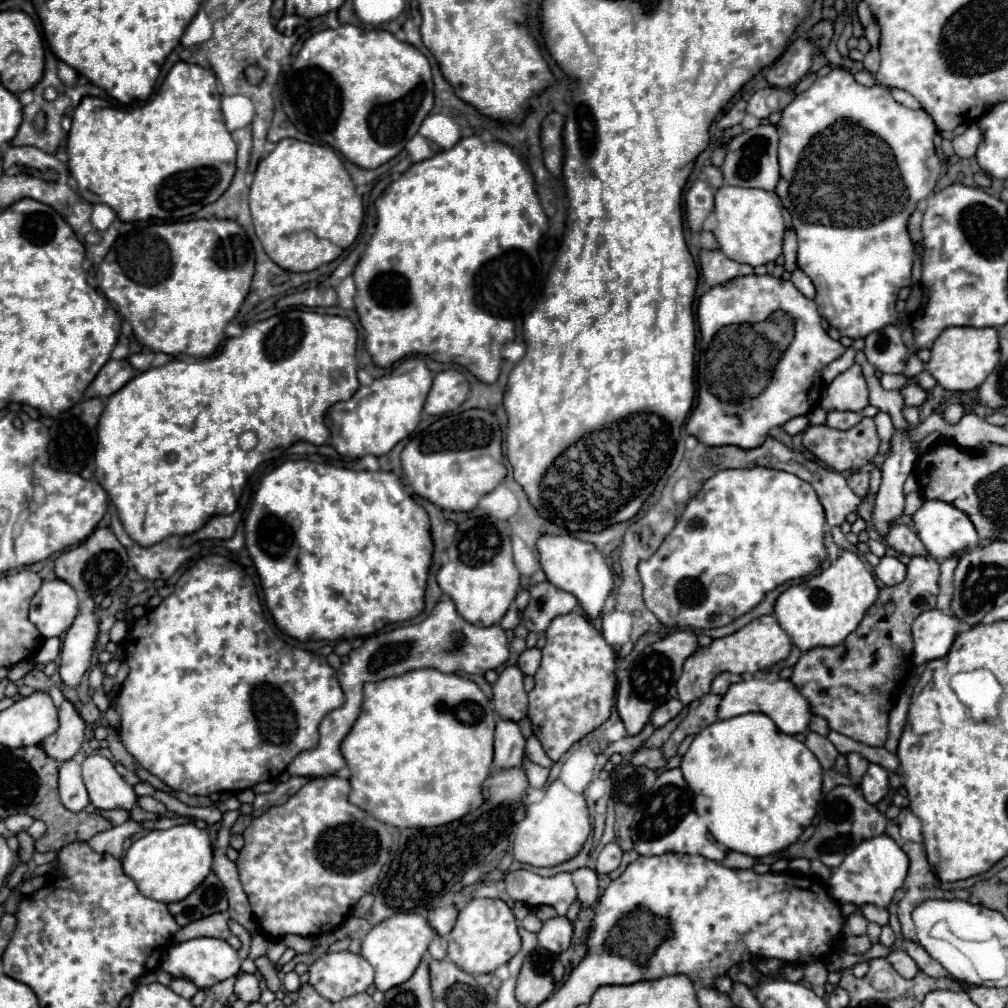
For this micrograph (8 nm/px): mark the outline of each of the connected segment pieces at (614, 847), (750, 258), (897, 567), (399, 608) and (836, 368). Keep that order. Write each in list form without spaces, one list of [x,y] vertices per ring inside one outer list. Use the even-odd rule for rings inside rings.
[[[617,842],[607,844],[607,846],[601,850],[599,858],[597,858],[597,874],[609,874],[609,872],[613,872],[615,868],[619,868],[621,856],[623,856],[623,852],[621,852],[621,848],[619,848]]]
[[[721,186],[715,194],[715,218],[717,228],[713,230],[713,234],[719,242],[721,252],[731,260],[749,266],[761,266],[777,260],[777,256],[781,254],[785,224],[779,200],[771,192],[757,188]]]
[[[883,556],[881,562],[877,564],[875,568],[875,574],[877,578],[887,584],[887,586],[893,586],[893,584],[899,584],[905,580],[905,574],[907,574],[907,568],[903,562],[899,562],[895,556]]]
[[[287,460],[273,472],[269,472],[263,480],[259,490],[255,492],[251,512],[245,520],[245,544],[255,562],[255,568],[261,578],[261,586],[265,592],[265,604],[275,618],[275,624],[285,634],[297,640],[339,640],[339,638],[357,638],[369,636],[381,630],[387,624],[409,620],[423,610],[423,594],[427,586],[427,570],[431,564],[431,534],[429,534],[429,516],[427,512],[403,490],[401,480],[393,472],[367,472],[367,470],[349,470],[337,468],[331,464],[317,464],[309,460]],[[339,592],[341,596],[335,598],[333,594]]]
[[[847,348],[845,354],[843,354],[839,360],[831,362],[831,364],[823,370],[823,380],[825,380],[825,384],[829,384],[837,374],[845,372],[845,370],[853,364],[853,358],[855,358],[855,348]]]

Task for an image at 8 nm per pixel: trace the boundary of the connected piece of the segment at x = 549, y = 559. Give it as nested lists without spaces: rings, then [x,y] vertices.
[[[569,534],[541,536],[537,540],[537,552],[539,552],[539,564],[547,576],[547,582],[557,586],[559,590],[573,594],[577,598],[579,606],[585,610],[585,614],[591,620],[595,620],[601,614],[603,604],[613,588],[613,574],[605,562],[603,554],[593,544],[581,542]]]

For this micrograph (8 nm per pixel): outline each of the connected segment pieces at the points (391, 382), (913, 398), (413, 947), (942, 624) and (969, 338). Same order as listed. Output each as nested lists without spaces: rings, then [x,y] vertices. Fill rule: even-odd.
[[[407,358],[387,376],[373,380],[371,386],[361,386],[349,400],[333,404],[325,416],[325,424],[331,430],[331,446],[339,454],[351,458],[387,454],[397,442],[417,428],[423,400],[431,390],[431,380],[433,376],[421,358]]]
[[[909,382],[901,392],[905,396],[905,404],[907,406],[919,406],[925,400],[925,390],[919,388],[915,382]]]
[[[395,914],[383,922],[379,922],[377,926],[373,926],[365,940],[363,940],[363,948],[361,948],[361,956],[375,968],[375,986],[381,992],[387,992],[393,986],[403,984],[405,980],[409,980],[415,972],[415,968],[419,966],[419,962],[423,960],[431,936],[435,934],[435,930],[429,926],[427,918],[419,916],[419,914]]]
[[[927,610],[913,622],[913,662],[923,666],[935,658],[943,658],[959,634],[959,620],[941,610]]]
[[[947,328],[939,334],[931,348],[931,360],[927,370],[933,378],[947,390],[973,390],[983,384],[983,380],[999,364],[999,338],[995,328]]]

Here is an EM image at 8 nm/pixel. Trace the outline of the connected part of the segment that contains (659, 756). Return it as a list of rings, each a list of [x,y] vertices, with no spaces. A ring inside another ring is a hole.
[[[643,746],[641,750],[635,752],[633,764],[647,764],[647,768],[665,768],[667,758],[663,756],[661,748],[649,748],[649,746]]]

